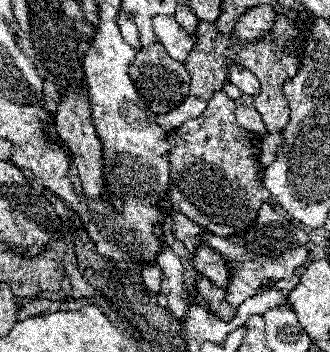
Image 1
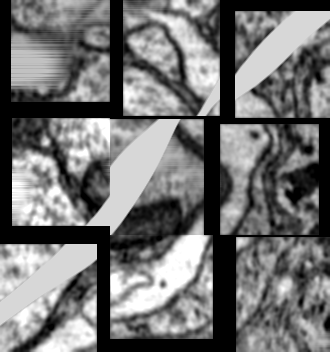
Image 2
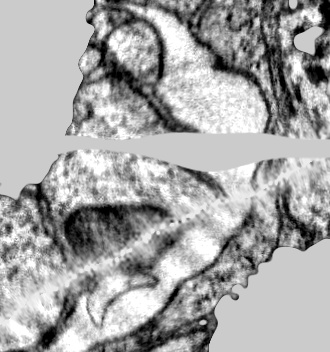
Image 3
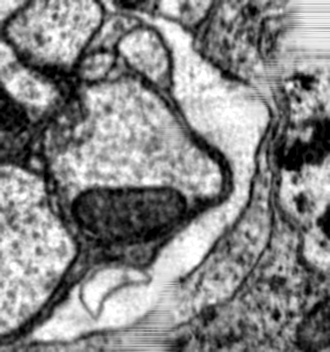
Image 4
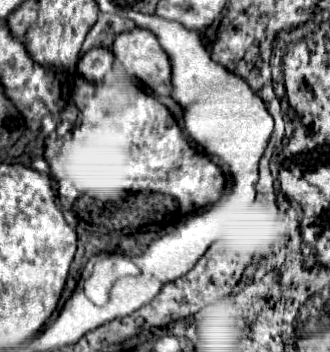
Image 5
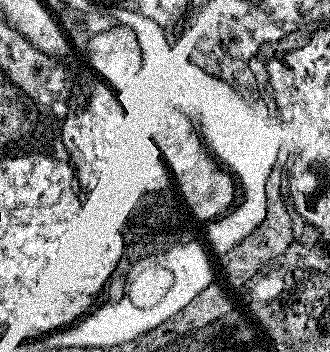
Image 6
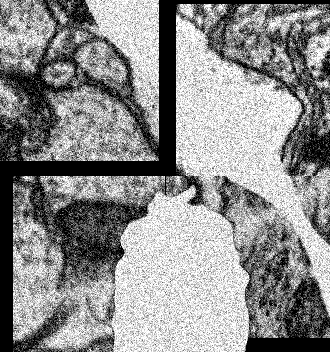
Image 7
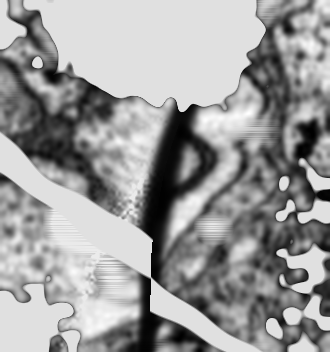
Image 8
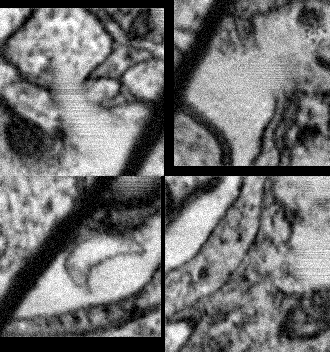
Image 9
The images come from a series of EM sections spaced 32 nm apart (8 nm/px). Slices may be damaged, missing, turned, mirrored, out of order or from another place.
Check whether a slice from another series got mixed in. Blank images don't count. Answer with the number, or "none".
1

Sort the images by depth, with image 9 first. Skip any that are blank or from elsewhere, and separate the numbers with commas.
9, 3, 4, 7, 5, 2, 6, 8

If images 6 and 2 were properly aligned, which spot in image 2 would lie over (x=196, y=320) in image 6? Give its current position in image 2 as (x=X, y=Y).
(x=174, y=327)

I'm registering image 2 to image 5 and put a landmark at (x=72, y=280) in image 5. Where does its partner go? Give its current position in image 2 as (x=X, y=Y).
(x=68, y=299)

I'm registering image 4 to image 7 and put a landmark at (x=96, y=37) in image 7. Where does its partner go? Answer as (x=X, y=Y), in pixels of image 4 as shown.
(x=145, y=25)

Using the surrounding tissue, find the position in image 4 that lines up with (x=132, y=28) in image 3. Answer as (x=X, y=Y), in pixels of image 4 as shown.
(x=140, y=36)

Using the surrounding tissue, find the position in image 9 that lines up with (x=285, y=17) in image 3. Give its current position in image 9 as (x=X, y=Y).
(x=261, y=21)

